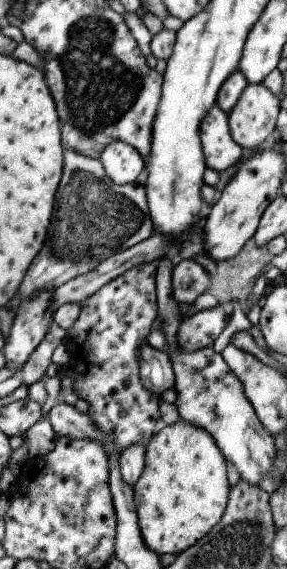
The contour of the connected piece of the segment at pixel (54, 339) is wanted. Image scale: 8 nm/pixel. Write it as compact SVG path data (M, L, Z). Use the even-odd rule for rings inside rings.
M56 323L48 329L46 337L38 345L38 348L30 355L30 359L22 367L19 376L21 382L30 388L33 383L38 383L47 375L47 369L51 363L54 350L67 338L67 331L62 330Z

